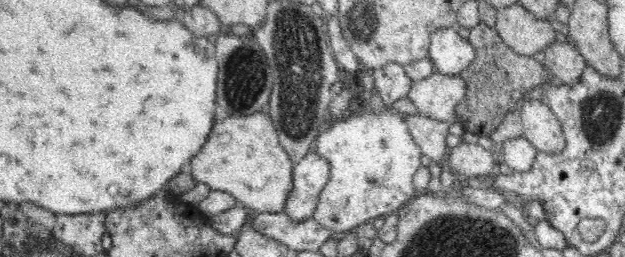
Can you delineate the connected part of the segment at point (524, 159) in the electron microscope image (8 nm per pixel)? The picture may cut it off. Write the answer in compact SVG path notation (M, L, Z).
M523 134L506 140L497 150L499 162L506 171L529 170L538 154Z

